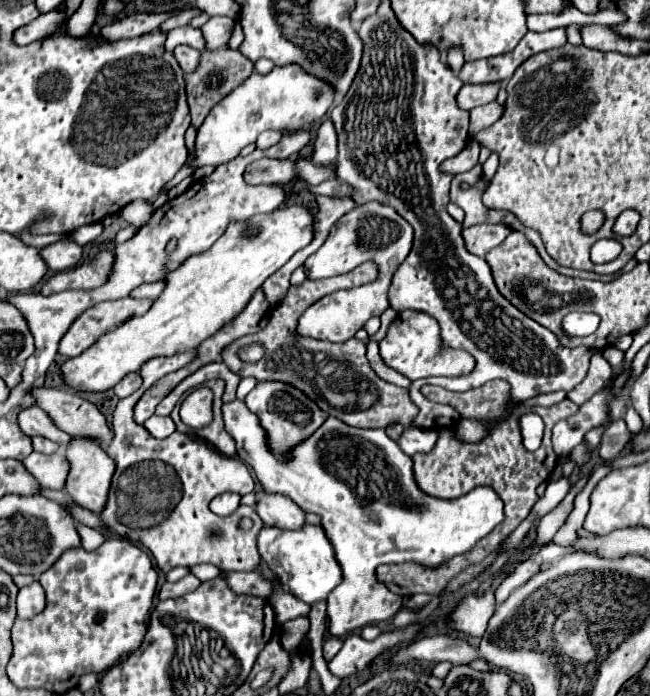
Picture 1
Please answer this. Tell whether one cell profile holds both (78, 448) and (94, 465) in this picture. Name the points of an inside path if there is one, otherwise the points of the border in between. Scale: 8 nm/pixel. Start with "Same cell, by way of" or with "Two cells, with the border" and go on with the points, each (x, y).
Same cell, by way of (87, 456)

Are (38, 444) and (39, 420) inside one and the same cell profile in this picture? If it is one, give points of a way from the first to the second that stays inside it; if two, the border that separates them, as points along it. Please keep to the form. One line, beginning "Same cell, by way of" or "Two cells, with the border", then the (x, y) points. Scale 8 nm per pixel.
Two cells, with the border (32, 438), (36, 436), (41, 436), (50, 439), (51, 441), (58, 443), (60, 445), (60, 448)

